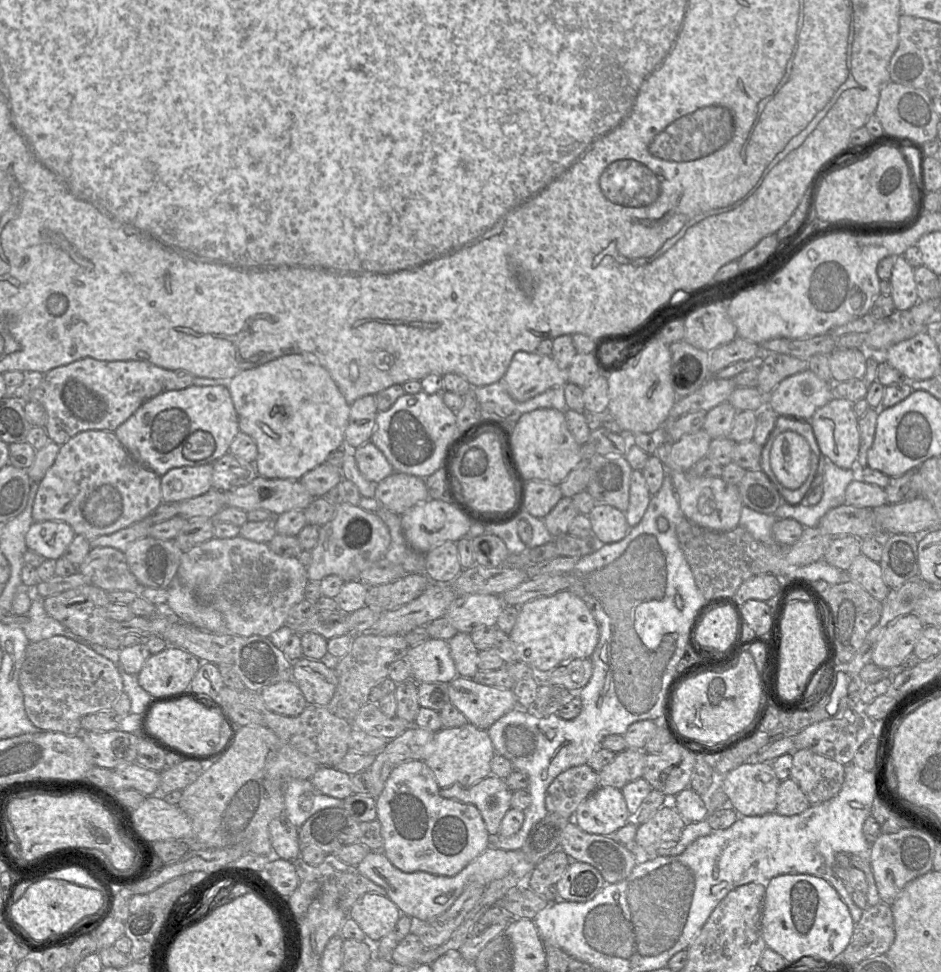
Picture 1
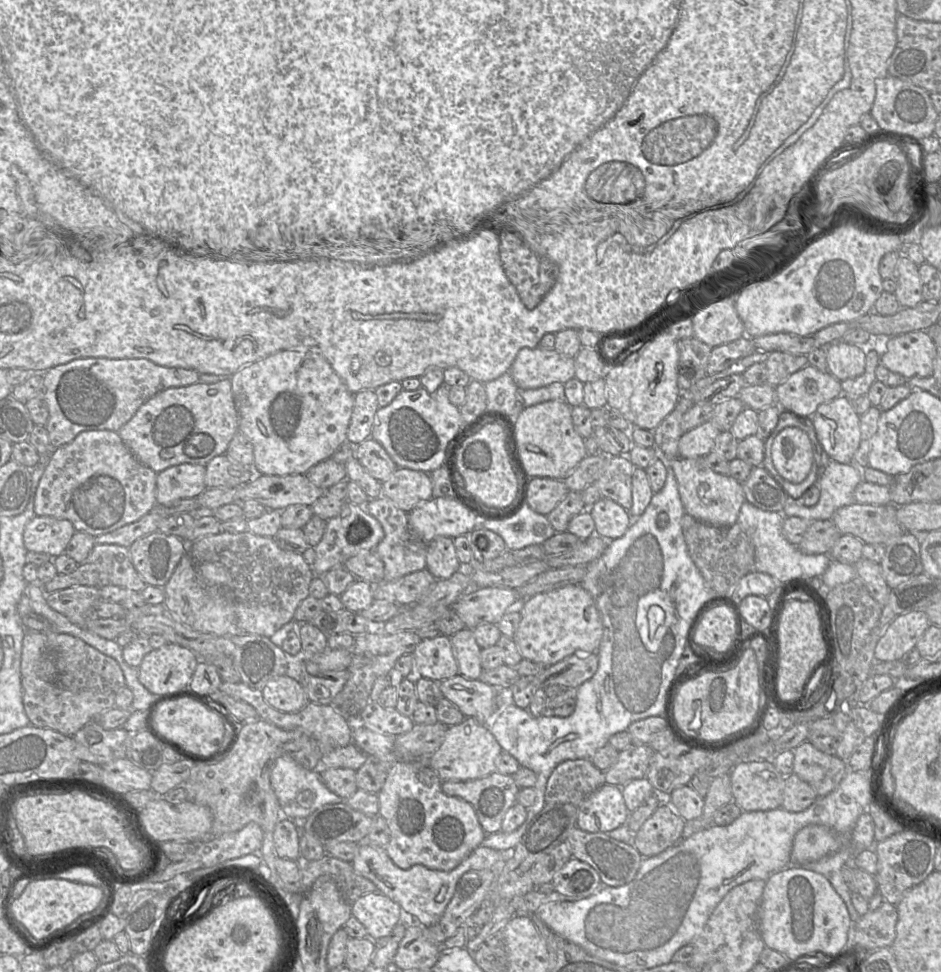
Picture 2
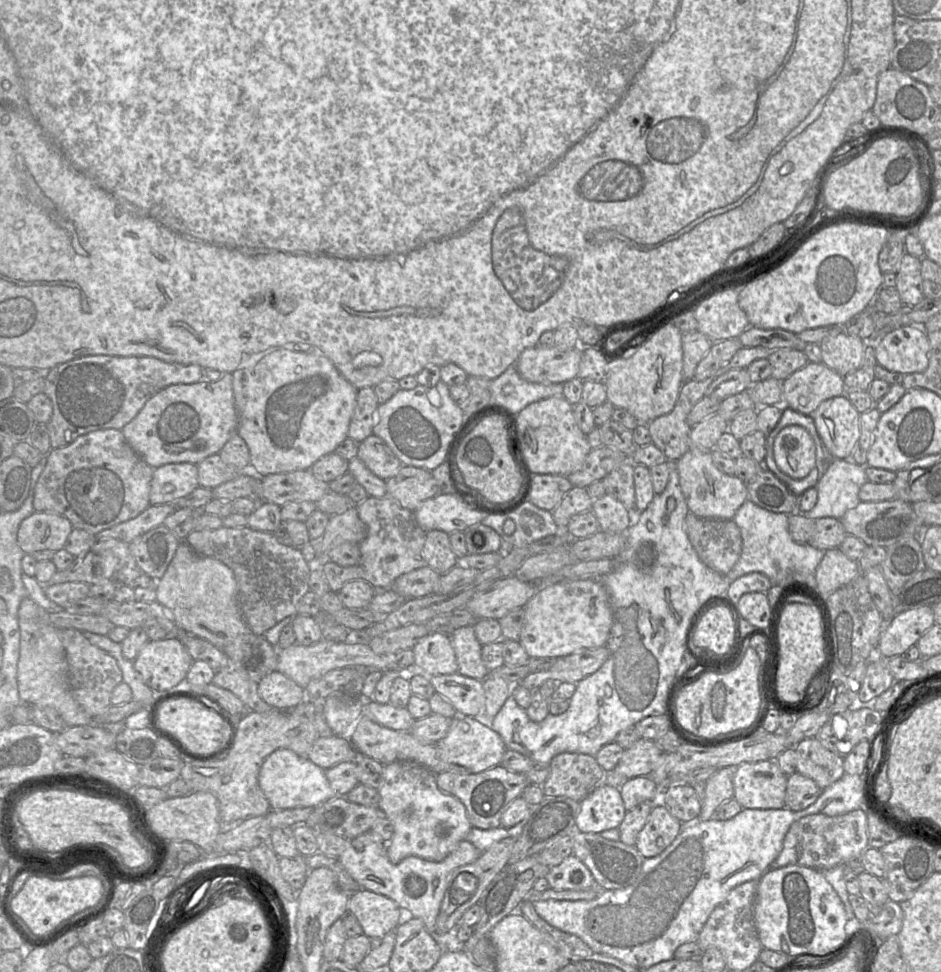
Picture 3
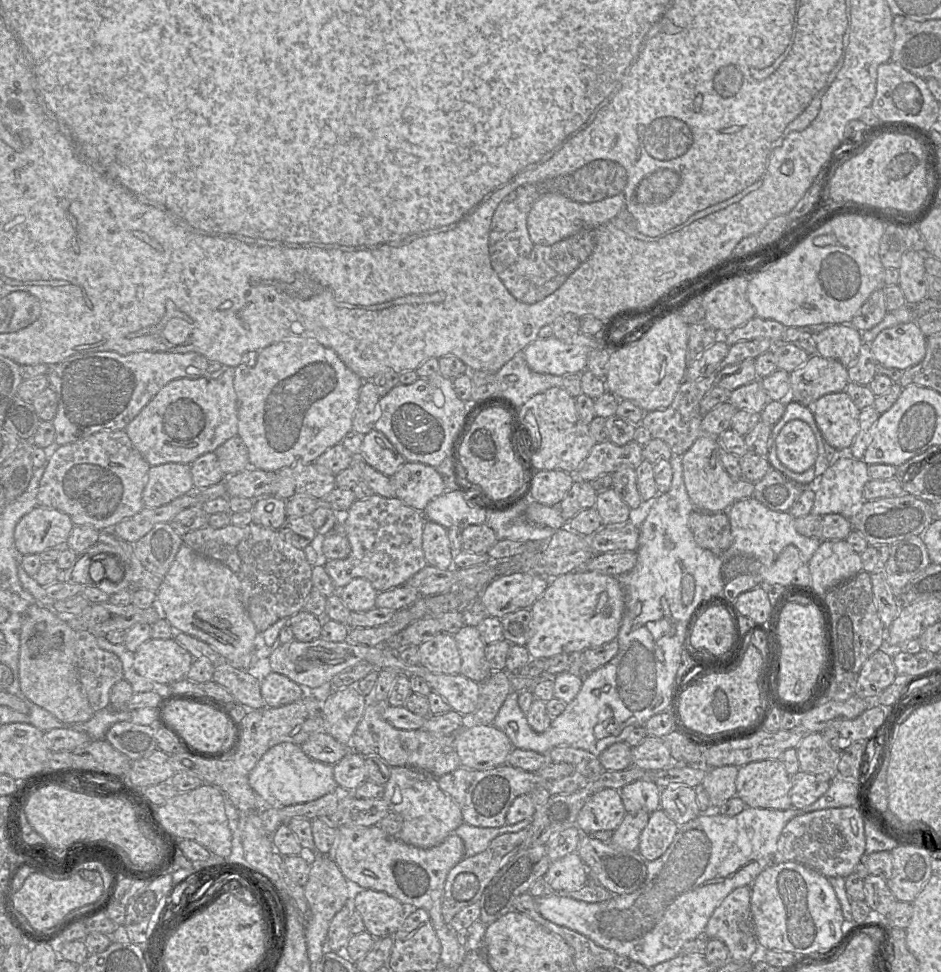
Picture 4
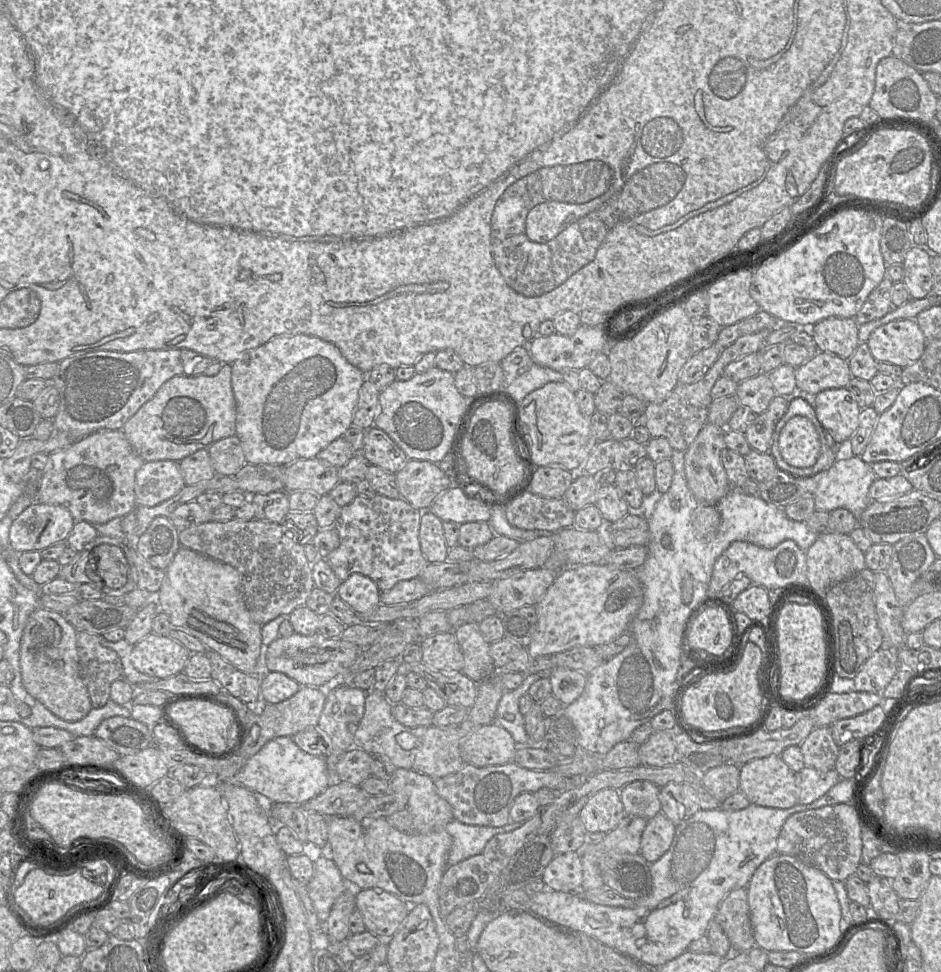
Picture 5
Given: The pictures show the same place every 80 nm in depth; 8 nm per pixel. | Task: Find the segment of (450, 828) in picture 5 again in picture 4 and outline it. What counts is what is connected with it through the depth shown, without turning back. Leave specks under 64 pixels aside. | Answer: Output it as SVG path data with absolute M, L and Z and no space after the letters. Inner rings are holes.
M525 819L515 824L505 824L499 828L476 827L462 823L454 833L459 836L465 847L464 857L472 857L483 852L490 842L498 835L504 833L515 833L529 826L531 819Z

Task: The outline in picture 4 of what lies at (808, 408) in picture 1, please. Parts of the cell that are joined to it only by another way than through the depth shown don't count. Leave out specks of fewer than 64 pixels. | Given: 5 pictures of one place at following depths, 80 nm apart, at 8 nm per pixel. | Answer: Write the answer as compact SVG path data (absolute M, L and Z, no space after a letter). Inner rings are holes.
M816 353L790 373L790 395L787 399L812 408L817 399L825 394L844 391L849 382L844 365Z

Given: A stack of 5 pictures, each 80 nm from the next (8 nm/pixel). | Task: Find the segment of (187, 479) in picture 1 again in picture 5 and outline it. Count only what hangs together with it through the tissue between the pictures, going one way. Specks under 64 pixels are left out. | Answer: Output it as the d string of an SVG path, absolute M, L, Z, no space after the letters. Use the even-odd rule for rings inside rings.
M178 461L145 462L136 472L136 505L153 507L176 495L185 482Z

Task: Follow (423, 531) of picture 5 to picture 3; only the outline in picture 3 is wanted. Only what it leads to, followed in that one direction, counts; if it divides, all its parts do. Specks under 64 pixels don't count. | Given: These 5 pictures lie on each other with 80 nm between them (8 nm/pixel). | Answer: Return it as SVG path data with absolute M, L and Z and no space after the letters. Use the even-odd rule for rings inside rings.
M440 530L426 532L422 557L426 565L440 575L458 564L458 559L451 548L449 534Z

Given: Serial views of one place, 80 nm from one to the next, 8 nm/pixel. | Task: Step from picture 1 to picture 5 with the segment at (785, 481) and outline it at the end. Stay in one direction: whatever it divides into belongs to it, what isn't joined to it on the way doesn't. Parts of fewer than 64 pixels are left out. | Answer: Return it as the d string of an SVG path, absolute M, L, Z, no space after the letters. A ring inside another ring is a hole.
M794 416L785 424L778 446L784 461L796 468L813 467L820 455L819 435L804 416Z

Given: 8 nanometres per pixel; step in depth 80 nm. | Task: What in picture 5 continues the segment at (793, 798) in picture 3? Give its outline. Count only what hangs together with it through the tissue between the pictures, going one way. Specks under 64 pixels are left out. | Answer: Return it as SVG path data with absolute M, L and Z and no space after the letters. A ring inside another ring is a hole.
M804 767L795 773L795 779L798 787L798 804L810 804L826 794L841 777L835 769L819 771Z

